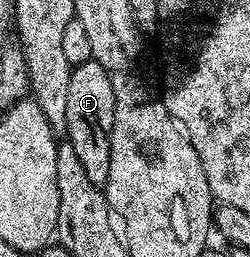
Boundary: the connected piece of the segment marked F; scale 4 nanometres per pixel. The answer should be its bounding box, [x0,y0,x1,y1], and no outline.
[66,59,115,186]

